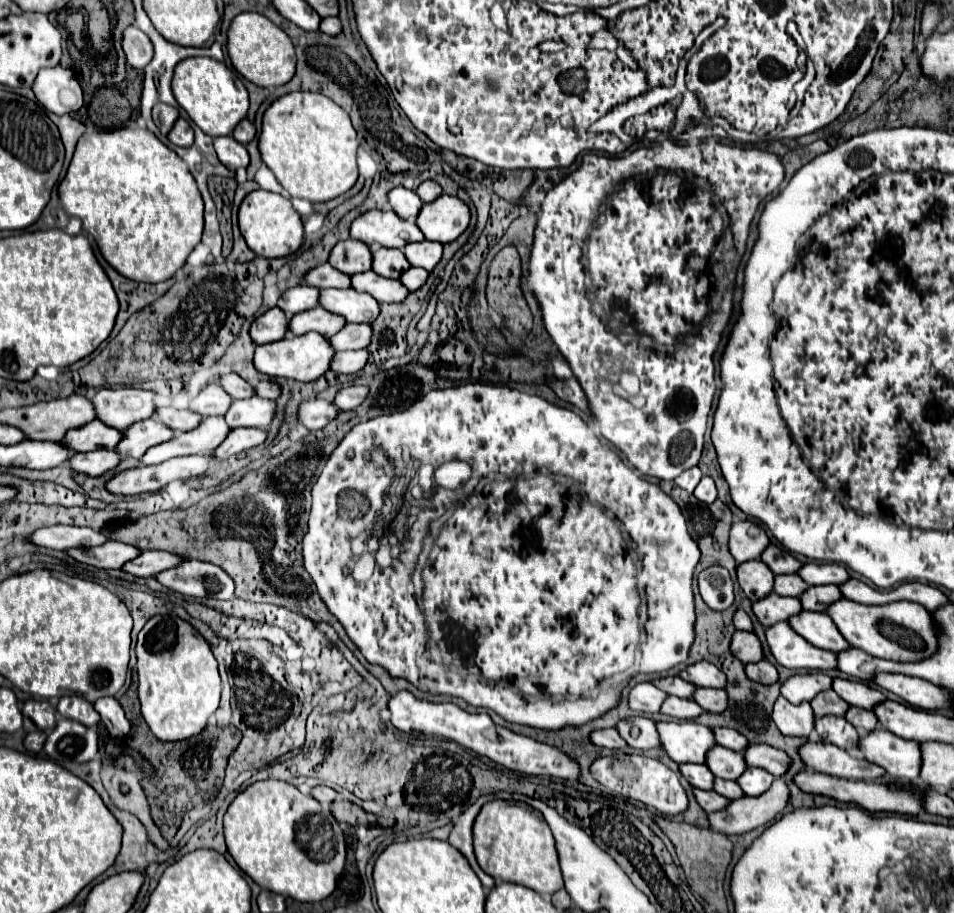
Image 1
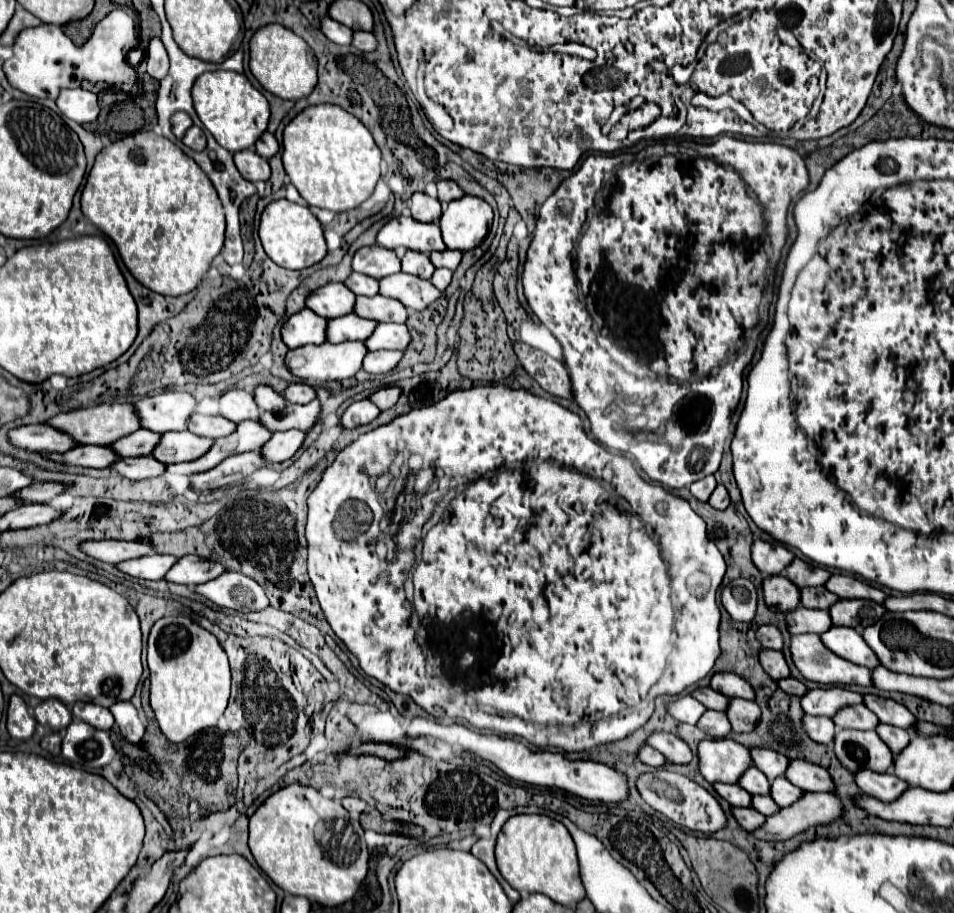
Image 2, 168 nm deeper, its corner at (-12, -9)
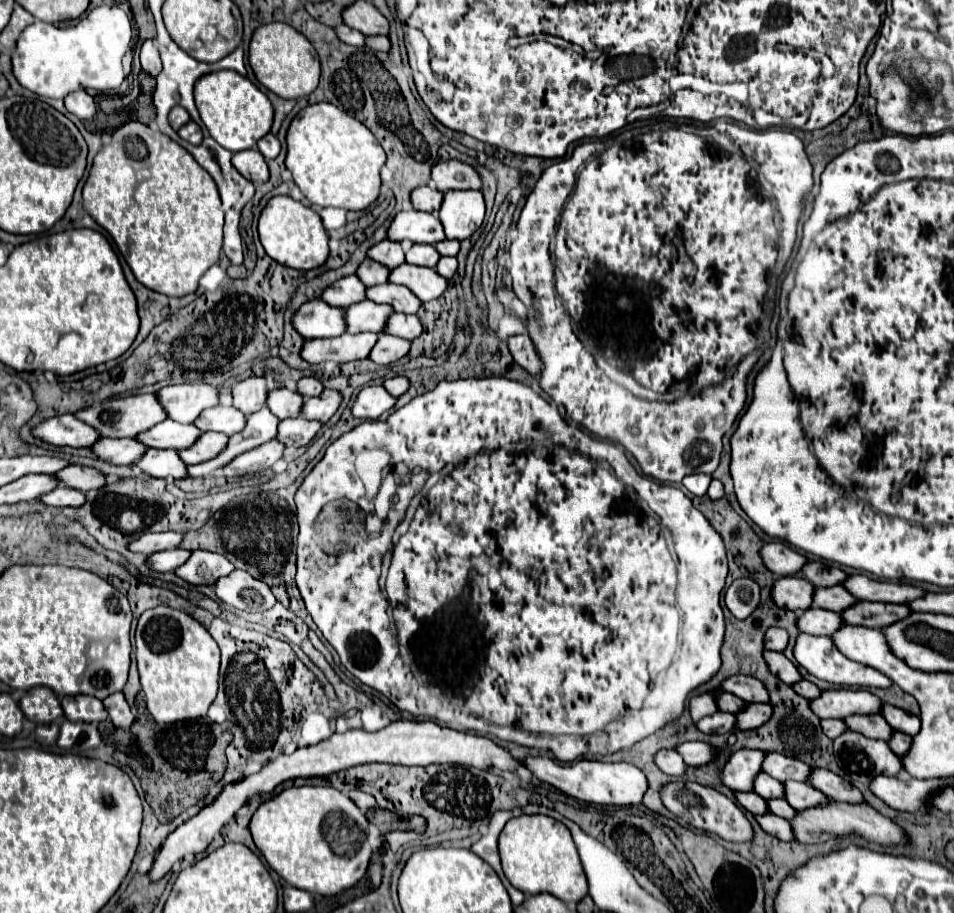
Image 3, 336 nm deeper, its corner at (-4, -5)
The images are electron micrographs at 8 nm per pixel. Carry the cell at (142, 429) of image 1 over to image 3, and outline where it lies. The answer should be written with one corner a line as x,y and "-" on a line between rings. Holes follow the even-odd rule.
208,431
190,449
178,451
178,455
188,465
196,465
196,463
202,463
202,461
210,461
210,459
218,457
218,453
222,453
222,449
226,447
226,441
228,439
230,439
228,435

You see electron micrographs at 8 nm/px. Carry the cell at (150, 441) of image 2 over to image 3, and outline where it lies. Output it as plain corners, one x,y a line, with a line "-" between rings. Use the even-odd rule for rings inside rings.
166,419
146,433
140,433
136,439
146,447
156,449
188,449
194,445
194,441
198,441
200,435
202,431
196,425
182,425
178,421

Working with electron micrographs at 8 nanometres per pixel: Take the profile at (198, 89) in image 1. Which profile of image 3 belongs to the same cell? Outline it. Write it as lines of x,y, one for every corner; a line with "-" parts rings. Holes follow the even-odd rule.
216,71
204,75
194,87
196,107
210,135
228,151
238,153
254,149
258,139
270,133
274,121
274,109
270,99
246,77
236,71

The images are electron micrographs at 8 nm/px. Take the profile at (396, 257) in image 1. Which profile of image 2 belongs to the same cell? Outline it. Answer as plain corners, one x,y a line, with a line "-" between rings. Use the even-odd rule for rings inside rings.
406,251
406,255
402,257
402,273
430,279
434,273
434,267
432,267
428,255
418,253
418,251

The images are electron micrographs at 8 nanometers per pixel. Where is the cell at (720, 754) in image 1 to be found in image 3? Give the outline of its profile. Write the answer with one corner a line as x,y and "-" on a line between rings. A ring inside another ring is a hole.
760,773
754,781
754,791
764,797
764,799
774,799
774,797
784,797
784,783
774,781
770,775

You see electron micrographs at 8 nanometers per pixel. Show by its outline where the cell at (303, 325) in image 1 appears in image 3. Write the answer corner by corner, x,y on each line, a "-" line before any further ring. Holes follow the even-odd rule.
360,301
346,309
346,323
348,333
362,333
362,331
374,331
384,333
386,329
386,317
390,317
394,309
390,305
378,305
374,301

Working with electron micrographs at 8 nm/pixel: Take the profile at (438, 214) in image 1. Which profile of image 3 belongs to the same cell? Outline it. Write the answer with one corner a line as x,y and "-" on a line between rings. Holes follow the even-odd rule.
448,191
440,207
440,221
448,239
468,239
484,221
480,191

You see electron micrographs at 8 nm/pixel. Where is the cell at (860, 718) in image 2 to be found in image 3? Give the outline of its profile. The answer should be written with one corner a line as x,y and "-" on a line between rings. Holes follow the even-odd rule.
850,715
846,717
846,723
852,731
858,731
870,739
890,741
890,733
894,733
882,715

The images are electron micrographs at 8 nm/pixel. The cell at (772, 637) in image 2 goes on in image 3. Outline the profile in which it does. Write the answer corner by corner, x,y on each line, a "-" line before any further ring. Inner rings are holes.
780,627
768,629
764,635
764,643
766,643
766,649
770,649
770,651
784,651
788,645
786,629
780,629

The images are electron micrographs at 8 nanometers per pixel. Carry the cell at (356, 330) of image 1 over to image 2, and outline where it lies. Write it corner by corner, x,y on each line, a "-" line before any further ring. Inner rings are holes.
382,323
374,329
374,333
366,339
368,351
380,351
380,349
406,349
410,343
410,333
406,325
398,323

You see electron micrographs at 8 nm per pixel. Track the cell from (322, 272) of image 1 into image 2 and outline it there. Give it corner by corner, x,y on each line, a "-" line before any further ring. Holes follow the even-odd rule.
352,273
346,281
346,287
356,293
356,295
366,295
366,297
372,297
378,293
378,281
372,279
372,277
366,277
366,275
360,275
360,273

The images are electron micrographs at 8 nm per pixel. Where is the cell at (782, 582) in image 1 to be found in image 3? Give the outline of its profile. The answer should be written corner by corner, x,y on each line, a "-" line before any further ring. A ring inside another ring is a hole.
838,585
838,587
818,587
816,593
814,593
814,603
812,605
820,607
820,609
842,613
856,603
858,603
858,599
854,599
854,595
850,595
846,591
846,587

